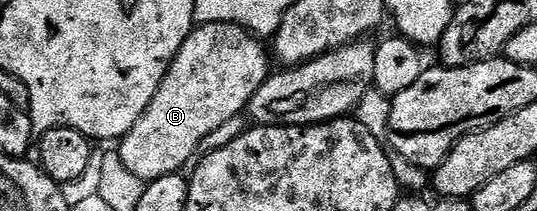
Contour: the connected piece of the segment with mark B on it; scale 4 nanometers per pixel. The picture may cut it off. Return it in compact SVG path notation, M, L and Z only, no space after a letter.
M201 24L198 25L189 34L189 38L185 38L185 42L181 46L181 50L177 54L177 58L169 66L169 70L165 74L165 78L161 82L161 86L157 90L157 94L153 98L153 102L149 102L149 106L145 110L145 114L133 126L133 130L129 130L126 136L122 137L121 143L118 145L117 151L121 162L125 162L125 168L129 170L137 178L141 178L144 182L150 182L161 178L162 176L174 176L185 166L187 162L193 159L195 151L201 145L201 140L207 134L212 134L213 130L217 130L233 118L234 116L244 115L247 103L253 98L253 94L257 94L257 90L264 82L267 81L269 69L267 69L267 56L269 60L269 52L263 49L264 41L260 37L250 33L246 28L237 26L236 24Z

